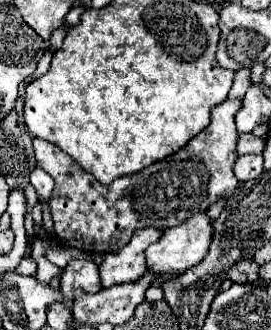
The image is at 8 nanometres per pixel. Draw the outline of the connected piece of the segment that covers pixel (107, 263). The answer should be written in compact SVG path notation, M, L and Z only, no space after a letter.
M141 228L141 230L135 230L131 242L125 248L121 248L115 254L105 254L99 266L103 288L141 278L141 274L145 274L147 270L145 250L149 248L149 244L157 242L159 236L161 232L155 228Z

